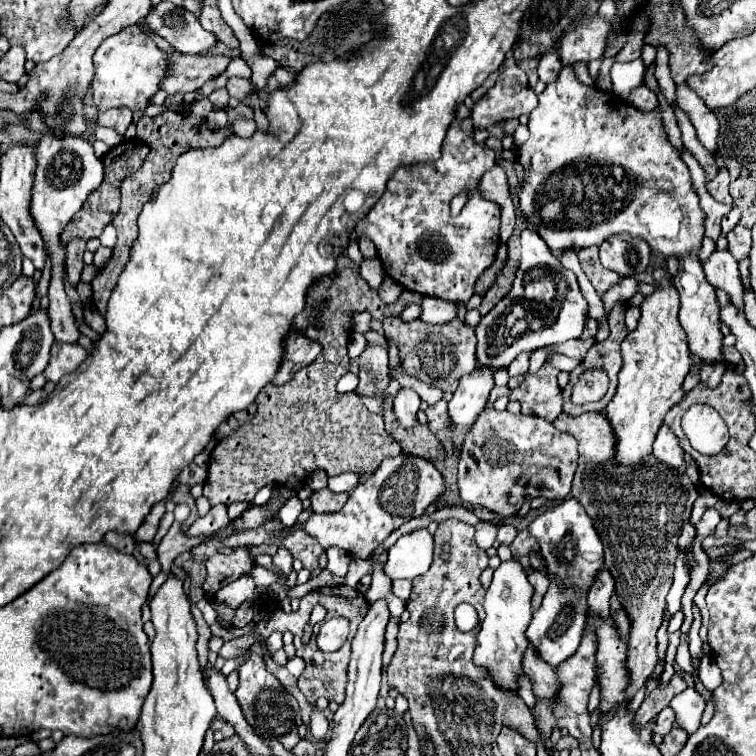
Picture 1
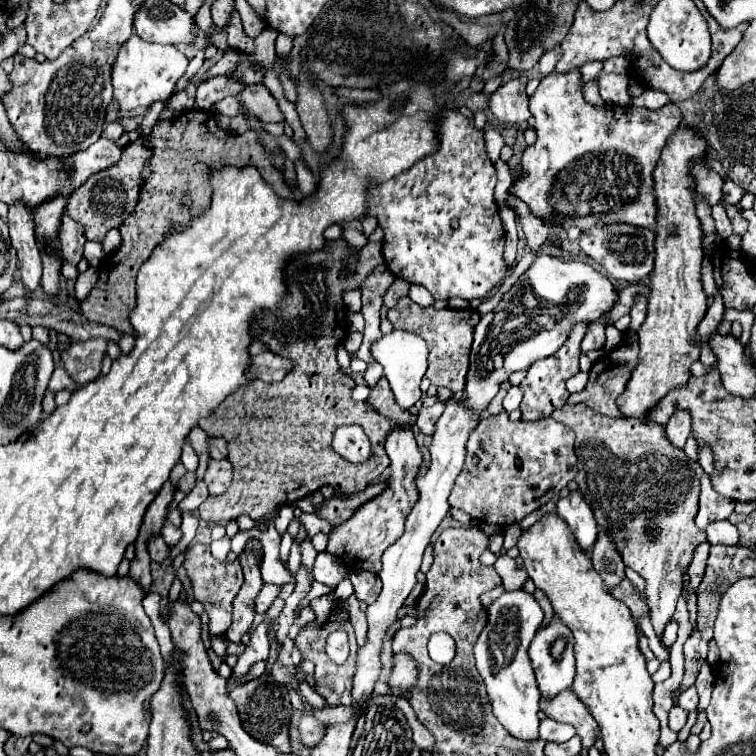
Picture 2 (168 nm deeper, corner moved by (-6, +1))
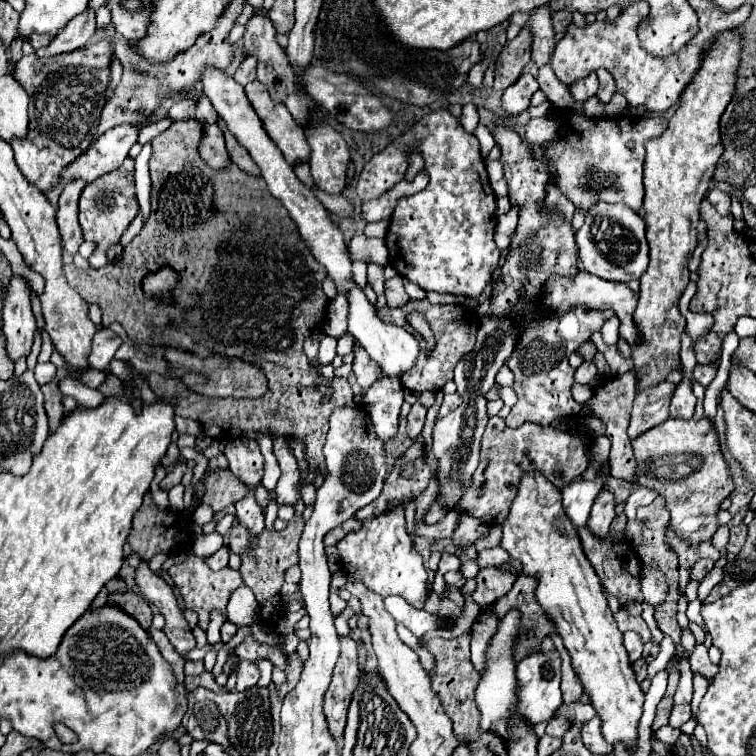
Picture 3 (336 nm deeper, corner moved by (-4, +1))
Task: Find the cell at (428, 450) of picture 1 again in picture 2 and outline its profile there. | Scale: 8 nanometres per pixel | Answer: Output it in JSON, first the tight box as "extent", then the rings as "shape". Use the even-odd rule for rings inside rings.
{"extent":[367,378,417,428],"shape":[[[381,378],[373,388],[371,388],[371,394],[367,398],[367,402],[381,414],[385,416],[387,420],[391,420],[393,424],[401,426],[401,428],[413,428],[415,422],[417,422],[417,416],[407,412],[407,410],[401,410],[393,398],[393,392],[389,388],[389,382],[387,378]]]}

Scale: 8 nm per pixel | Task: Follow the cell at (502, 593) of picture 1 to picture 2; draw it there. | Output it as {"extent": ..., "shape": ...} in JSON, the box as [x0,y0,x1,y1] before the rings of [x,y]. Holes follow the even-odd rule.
{"extent":[475,588,543,740],"shape":[[[523,588],[503,592],[489,608],[489,622],[479,634],[475,644],[475,660],[481,678],[485,680],[489,702],[493,706],[495,718],[503,724],[503,728],[515,738],[535,740],[539,738],[539,684],[533,674],[533,666],[527,654],[531,638],[543,620],[543,610],[537,604],[535,596],[525,592]]]}

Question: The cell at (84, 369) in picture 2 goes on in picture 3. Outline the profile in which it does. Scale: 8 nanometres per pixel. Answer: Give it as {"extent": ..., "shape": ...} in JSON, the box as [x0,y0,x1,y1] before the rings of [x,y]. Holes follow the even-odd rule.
{"extent":[89,328,121,370],"shape":[[[99,328],[93,338],[93,352],[89,356],[91,368],[107,370],[119,346],[121,346],[121,338],[115,332],[111,332],[109,328]]]}

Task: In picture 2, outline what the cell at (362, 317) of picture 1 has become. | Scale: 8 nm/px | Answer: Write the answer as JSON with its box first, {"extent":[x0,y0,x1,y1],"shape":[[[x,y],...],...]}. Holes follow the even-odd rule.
{"extent":[343,290,361,314],"shape":[[[351,290],[343,294],[343,302],[347,308],[347,314],[357,314],[361,310],[361,292],[359,290]]]}

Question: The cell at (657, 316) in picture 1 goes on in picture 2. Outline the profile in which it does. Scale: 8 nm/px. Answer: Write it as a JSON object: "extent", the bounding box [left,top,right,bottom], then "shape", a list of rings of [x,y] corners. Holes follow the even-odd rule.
{"extent":[617,130,707,422],"shape":[[[677,130],[677,134],[673,138],[669,138],[667,146],[661,152],[659,164],[655,168],[655,196],[657,196],[657,208],[659,208],[659,218],[657,218],[657,238],[655,238],[655,268],[649,276],[649,304],[647,304],[647,320],[643,322],[643,326],[639,328],[639,362],[631,372],[631,380],[627,382],[625,392],[617,398],[617,406],[621,410],[623,416],[629,418],[639,418],[643,422],[649,420],[651,410],[655,410],[655,406],[675,388],[687,388],[689,378],[691,378],[691,366],[699,360],[701,354],[701,346],[697,344],[697,326],[703,320],[705,312],[707,312],[707,296],[703,294],[701,288],[701,258],[703,258],[703,250],[701,250],[701,224],[695,216],[695,204],[693,204],[693,194],[691,188],[695,188],[695,180],[689,172],[689,164],[691,160],[703,160],[703,154],[707,150],[705,140],[695,138],[693,132],[687,130]]]}

